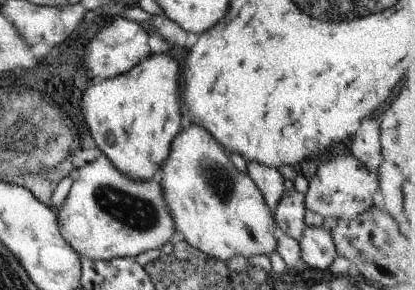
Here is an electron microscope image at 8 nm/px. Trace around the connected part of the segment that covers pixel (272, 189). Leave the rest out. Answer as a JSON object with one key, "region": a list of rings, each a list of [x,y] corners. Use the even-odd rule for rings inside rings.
{"region":[[[256,162],[246,164],[246,173],[248,178],[254,182],[254,186],[258,188],[266,206],[272,212],[274,206],[278,204],[280,196],[285,192],[282,176],[276,169],[268,168],[264,164],[256,164]]]}

